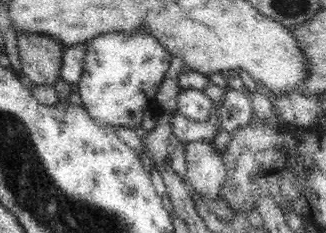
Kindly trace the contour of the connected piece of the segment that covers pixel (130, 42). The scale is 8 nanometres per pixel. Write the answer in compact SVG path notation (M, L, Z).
M144 20L131 30L101 32L81 45L83 75L78 86L83 107L93 121L111 128L134 129L143 124L147 112L156 118L166 113L157 103L157 96L174 54L150 31Z

